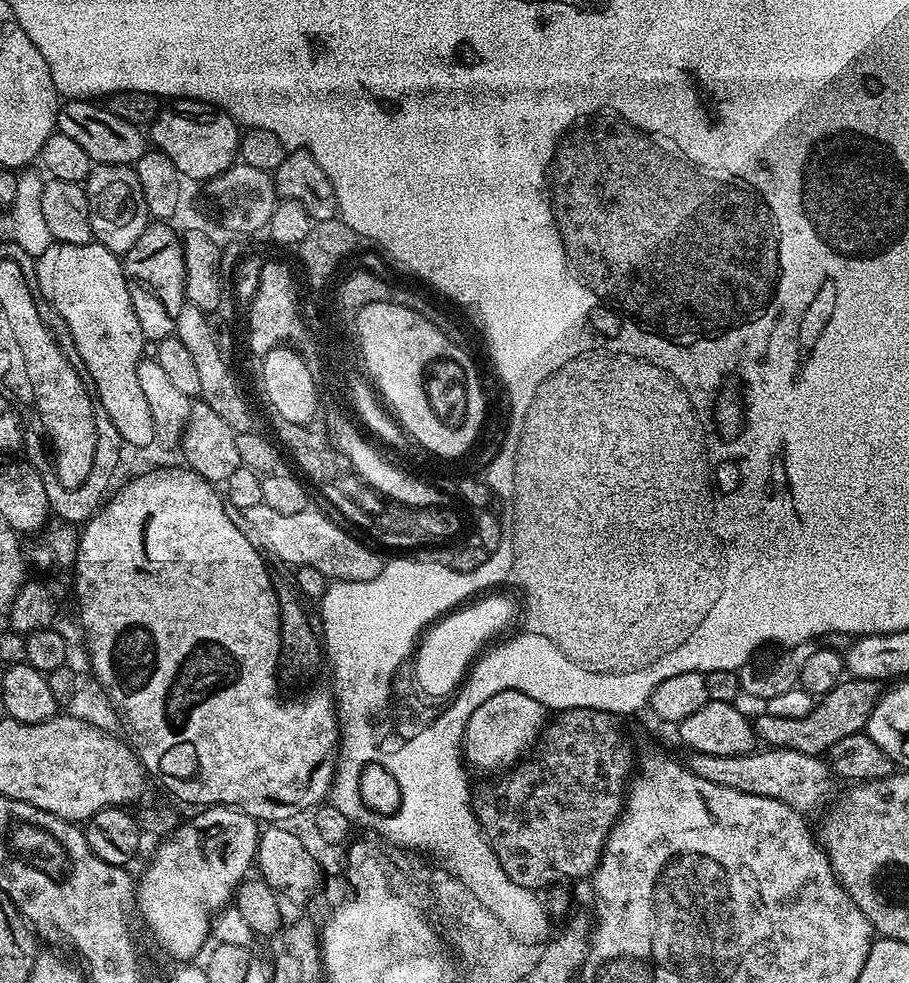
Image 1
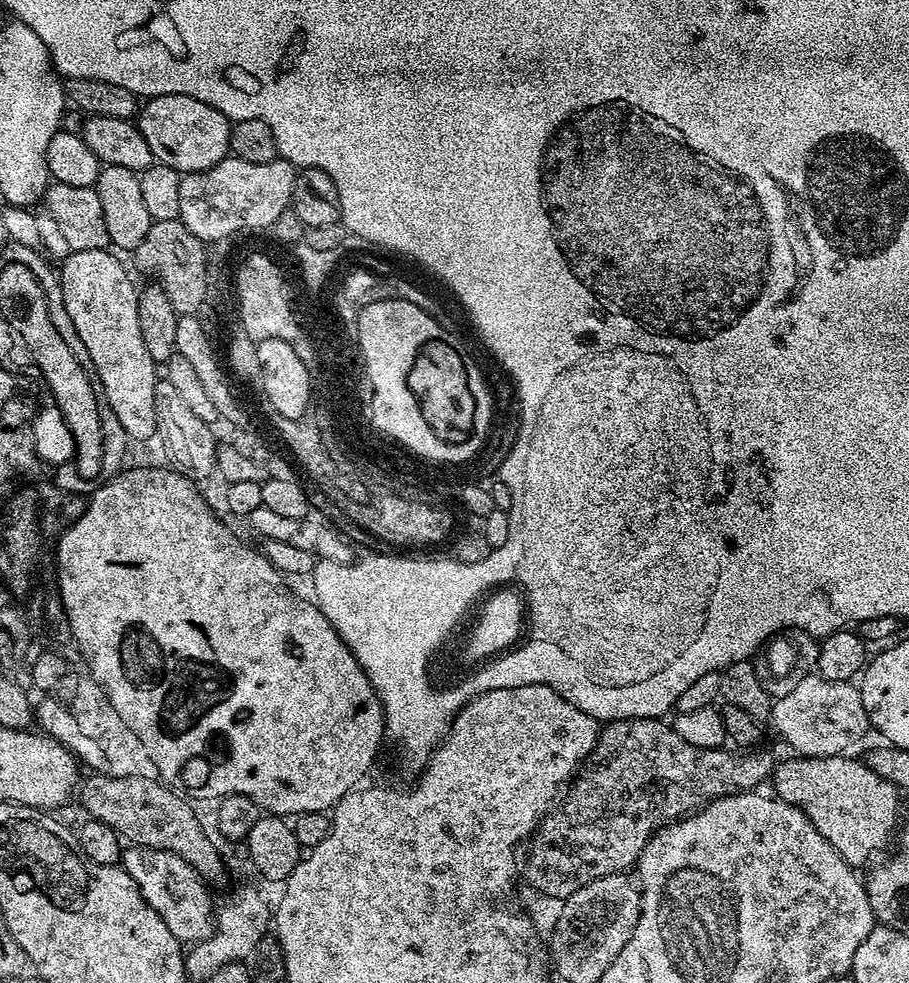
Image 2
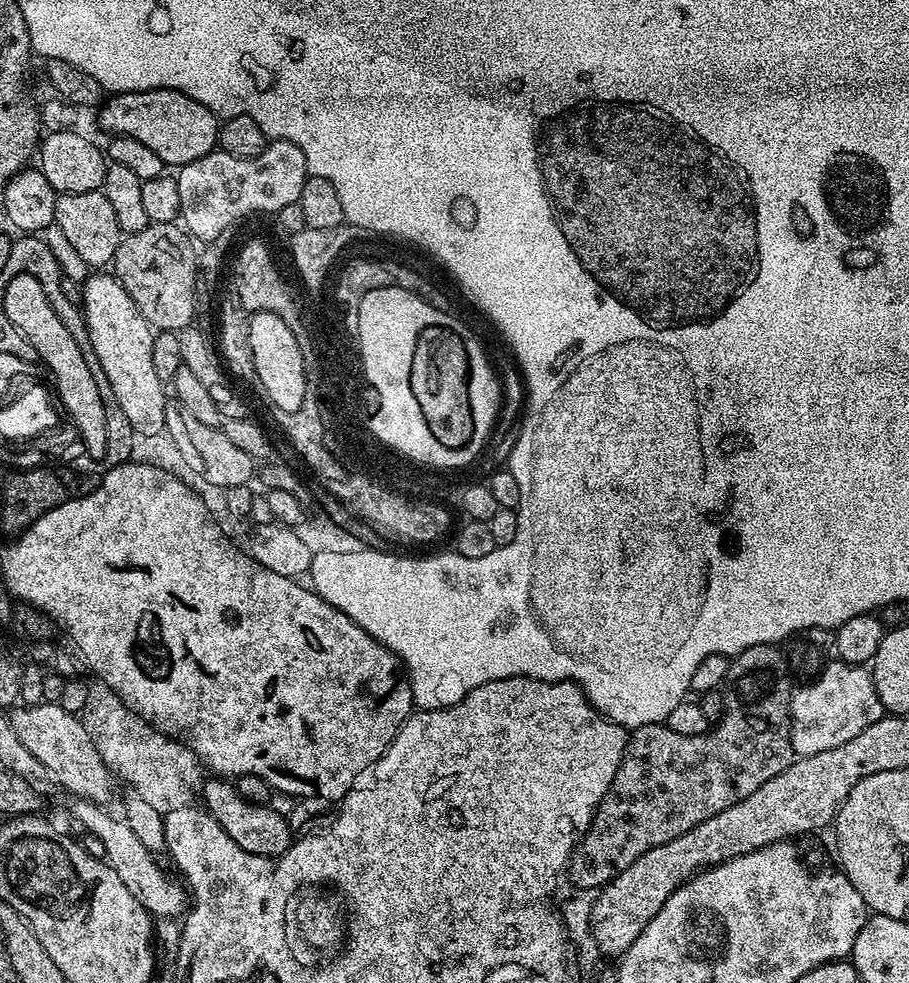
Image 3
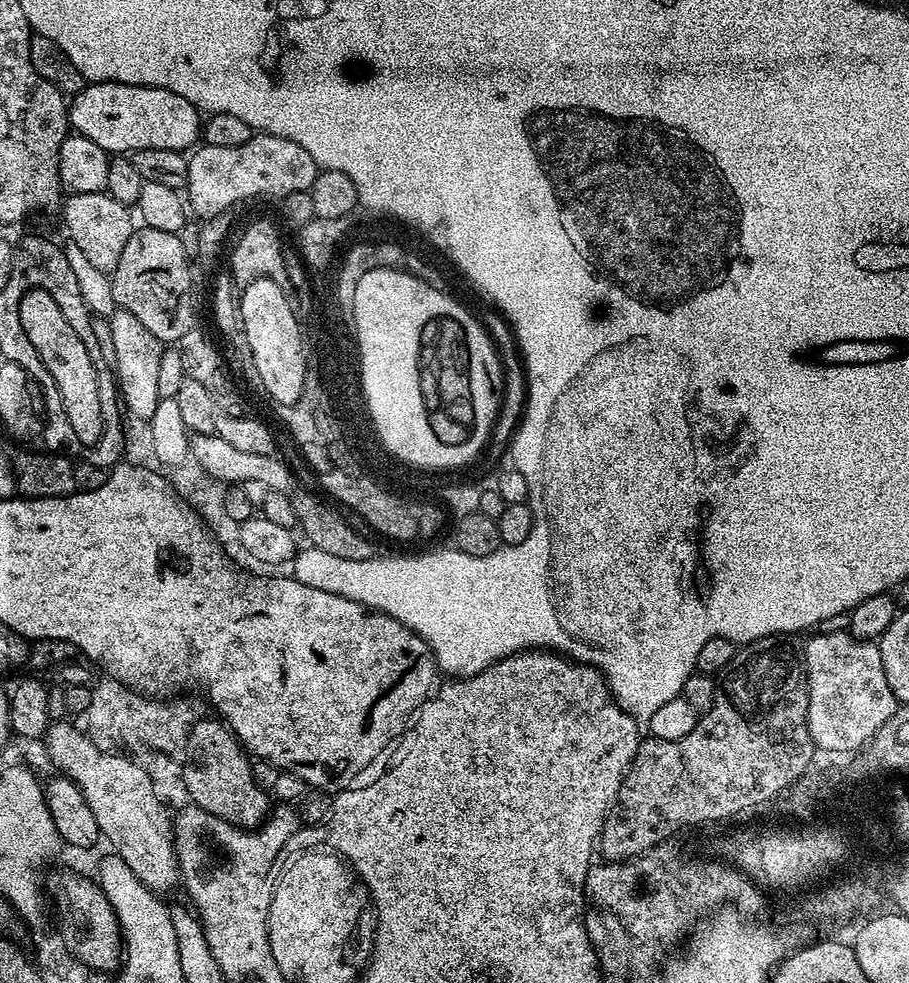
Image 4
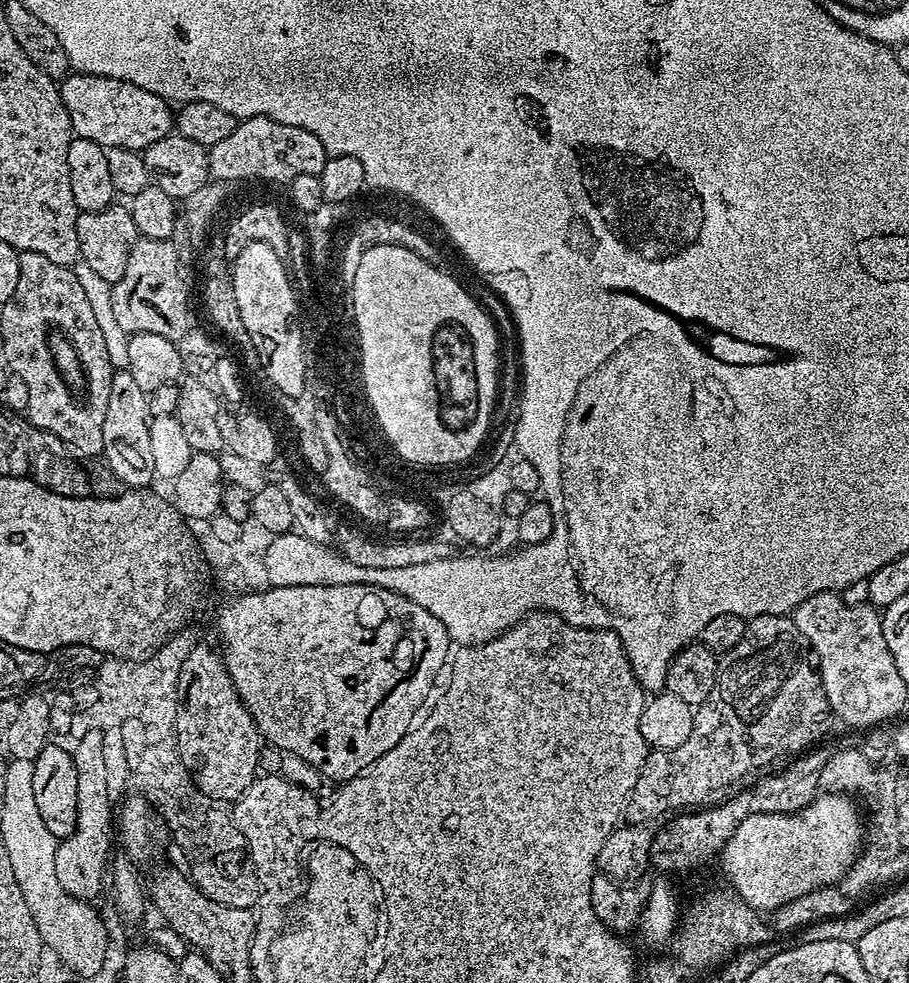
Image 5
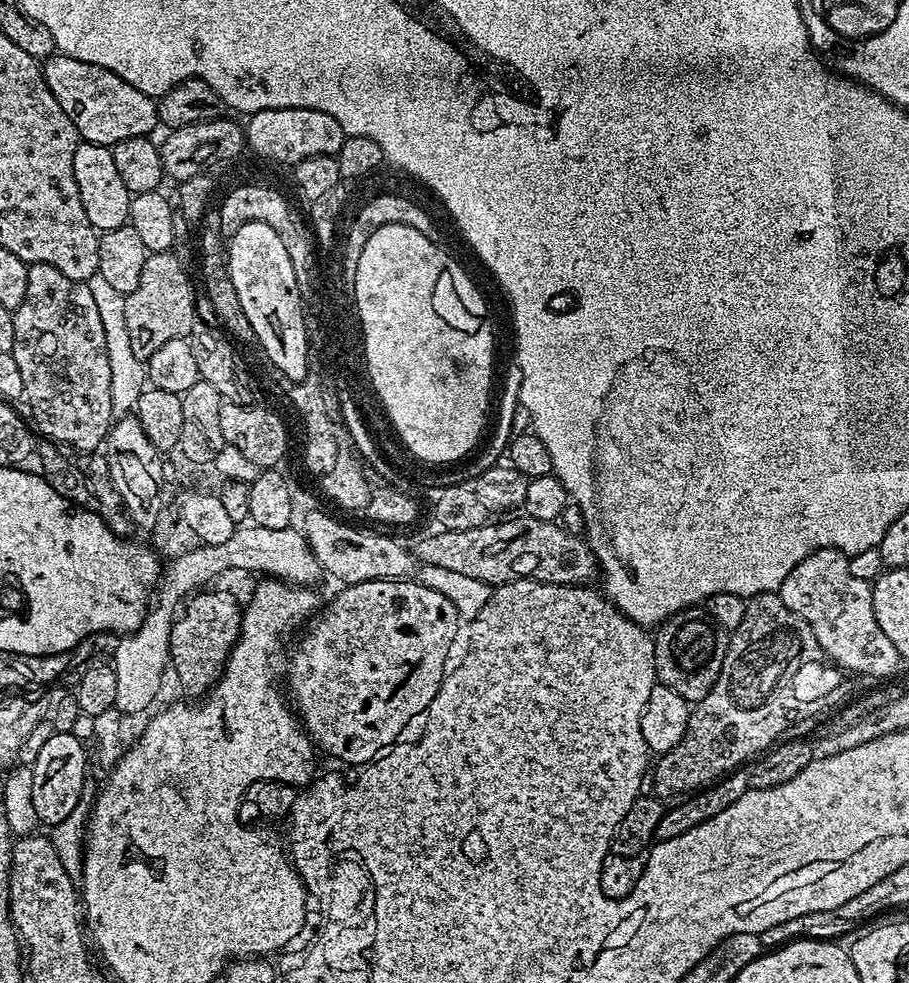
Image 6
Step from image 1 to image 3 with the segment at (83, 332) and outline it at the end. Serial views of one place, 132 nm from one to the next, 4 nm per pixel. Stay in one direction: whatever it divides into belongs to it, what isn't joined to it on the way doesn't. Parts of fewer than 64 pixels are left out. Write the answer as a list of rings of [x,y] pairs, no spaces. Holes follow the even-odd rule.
[[[104,274],[89,275],[82,284],[82,315],[90,334],[90,346],[94,346],[94,354],[98,354],[102,362],[102,371],[106,373],[106,378],[110,378],[114,398],[118,398],[118,406],[122,406],[133,433],[137,437],[160,436],[165,431],[169,397],[164,396],[165,381],[158,378],[150,355],[154,351],[154,329],[146,322],[146,318],[142,318],[138,306],[134,306],[134,298],[126,294],[115,275],[100,275]]]

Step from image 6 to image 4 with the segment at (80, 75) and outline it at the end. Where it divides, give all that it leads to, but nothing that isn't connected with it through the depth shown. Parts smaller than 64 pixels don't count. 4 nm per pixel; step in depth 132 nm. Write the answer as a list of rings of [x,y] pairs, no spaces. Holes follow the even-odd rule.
[[[122,82],[85,83],[84,89],[71,97],[68,122],[79,135],[98,142],[109,154],[131,154],[151,148],[187,153],[202,136],[202,113],[182,94]]]

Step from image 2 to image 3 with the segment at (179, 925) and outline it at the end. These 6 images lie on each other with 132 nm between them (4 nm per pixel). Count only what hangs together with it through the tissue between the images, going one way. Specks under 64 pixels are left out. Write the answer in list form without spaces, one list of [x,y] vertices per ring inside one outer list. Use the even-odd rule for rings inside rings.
[[[73,797],[69,799],[68,810],[71,816],[84,828],[89,835],[98,837],[106,849],[106,862],[118,874],[126,888],[143,906],[149,915],[156,918],[175,919],[181,917],[188,908],[190,898],[185,885],[177,878],[170,878],[158,865],[155,853],[146,850],[138,834],[130,829],[127,821],[106,816],[101,805],[91,800]]]

